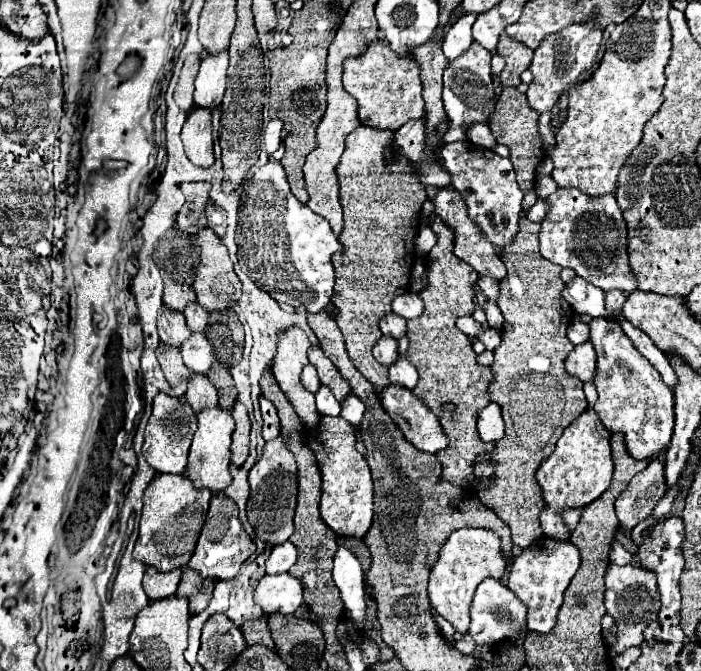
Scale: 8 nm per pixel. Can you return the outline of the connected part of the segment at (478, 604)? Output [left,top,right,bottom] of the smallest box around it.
[471,580,527,644]

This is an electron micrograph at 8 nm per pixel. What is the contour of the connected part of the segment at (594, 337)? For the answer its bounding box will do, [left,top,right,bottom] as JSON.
[591,318,673,460]

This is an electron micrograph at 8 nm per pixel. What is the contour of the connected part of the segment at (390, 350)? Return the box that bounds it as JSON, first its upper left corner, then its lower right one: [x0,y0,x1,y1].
[373,336,397,366]

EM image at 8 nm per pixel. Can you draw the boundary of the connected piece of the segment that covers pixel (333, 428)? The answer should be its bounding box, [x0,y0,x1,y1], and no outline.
[303,416,373,539]

